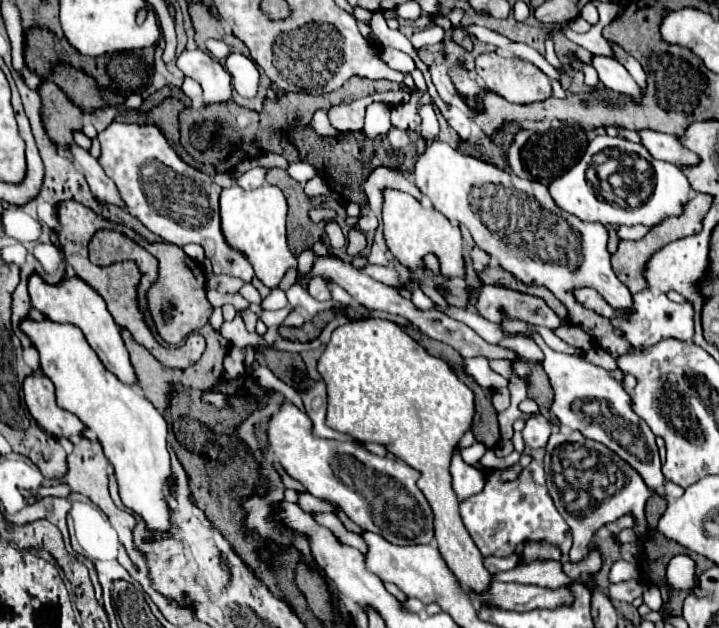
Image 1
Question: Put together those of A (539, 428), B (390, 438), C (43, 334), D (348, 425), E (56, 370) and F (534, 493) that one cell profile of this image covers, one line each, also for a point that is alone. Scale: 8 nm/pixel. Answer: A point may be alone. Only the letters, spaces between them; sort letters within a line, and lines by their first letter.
A
B D
C E
F

